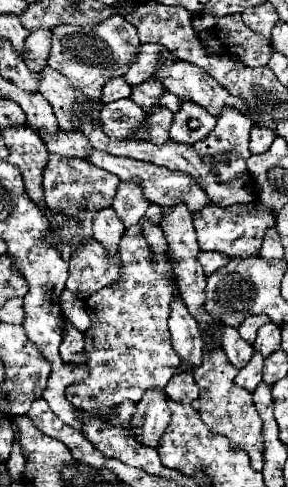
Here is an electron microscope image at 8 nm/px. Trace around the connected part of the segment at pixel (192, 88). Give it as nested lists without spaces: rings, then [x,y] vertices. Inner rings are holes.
[[[159,59],[161,69],[157,71],[155,79],[159,79],[167,91],[177,95],[183,101],[193,101],[199,107],[207,109],[215,117],[221,113],[223,105],[231,105],[241,113],[247,113],[247,105],[243,105],[241,97],[227,93],[215,79],[211,79],[203,69],[193,63],[177,61],[173,65],[165,65],[165,59]]]

